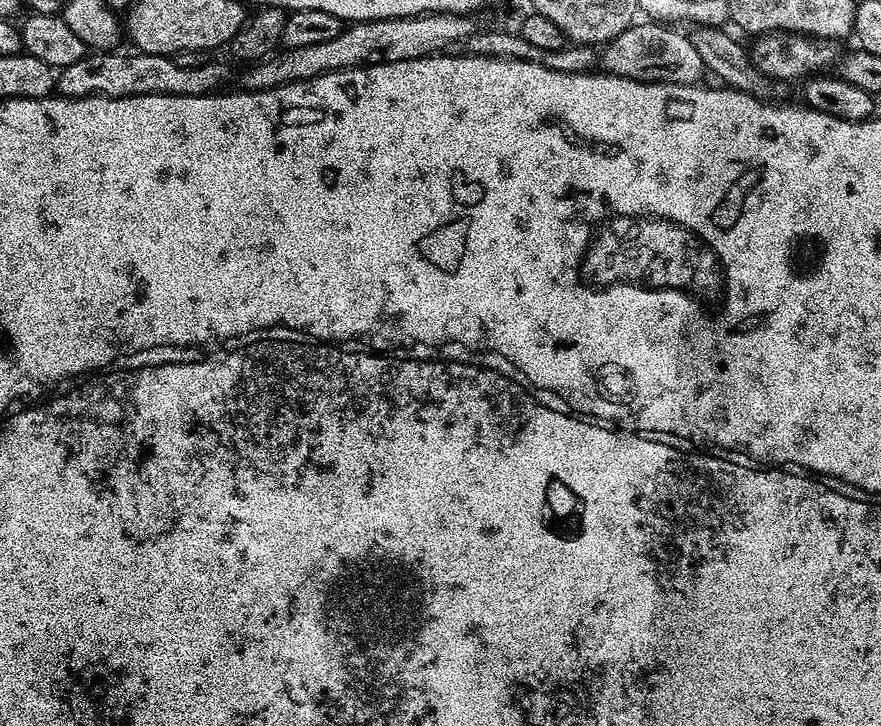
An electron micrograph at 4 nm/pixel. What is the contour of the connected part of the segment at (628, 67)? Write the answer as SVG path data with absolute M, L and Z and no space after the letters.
M633 22L622 34L608 41L599 49L599 67L614 76L631 80L650 80L667 84L699 84L706 69L694 42L690 42L687 31L669 26L664 22Z

